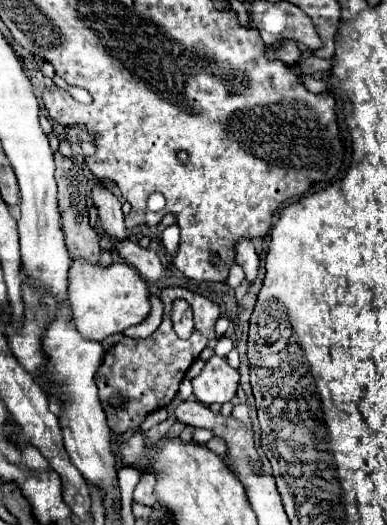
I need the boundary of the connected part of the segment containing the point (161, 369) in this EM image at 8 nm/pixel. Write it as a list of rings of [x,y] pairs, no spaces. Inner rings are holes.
[[[179,286],[163,288],[159,298],[165,306],[161,326],[147,338],[123,338],[119,344],[115,344],[111,350],[105,352],[103,364],[99,366],[95,374],[95,384],[99,388],[99,400],[105,408],[109,428],[113,428],[115,434],[135,432],[151,412],[165,408],[175,398],[179,382],[185,378],[189,366],[199,358],[203,348],[215,338],[215,322],[219,318],[219,306],[215,302],[199,294],[193,294],[185,288],[179,288]],[[175,298],[187,300],[193,308],[195,328],[189,340],[181,340],[173,332],[169,312],[171,312],[171,302]],[[111,394],[121,394],[125,402],[121,406],[111,406],[109,404],[109,398],[113,398]]]

